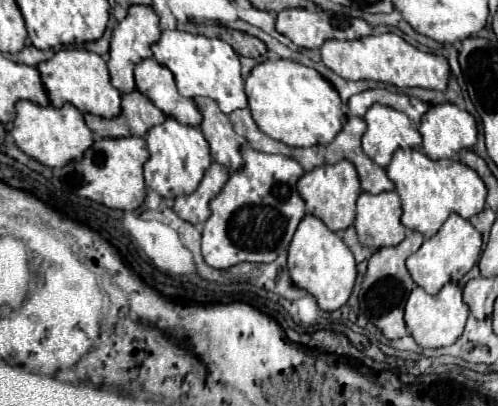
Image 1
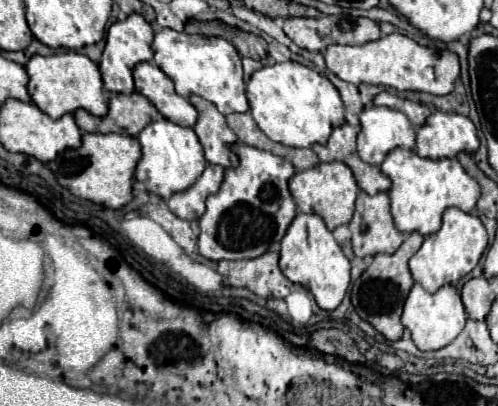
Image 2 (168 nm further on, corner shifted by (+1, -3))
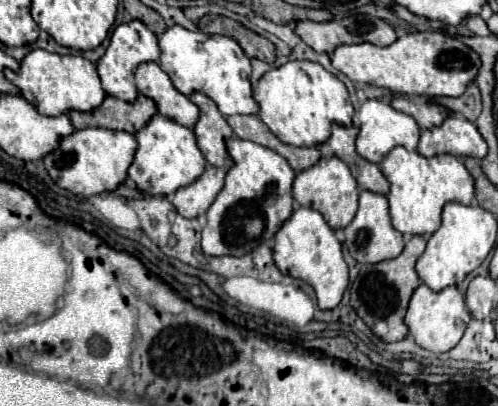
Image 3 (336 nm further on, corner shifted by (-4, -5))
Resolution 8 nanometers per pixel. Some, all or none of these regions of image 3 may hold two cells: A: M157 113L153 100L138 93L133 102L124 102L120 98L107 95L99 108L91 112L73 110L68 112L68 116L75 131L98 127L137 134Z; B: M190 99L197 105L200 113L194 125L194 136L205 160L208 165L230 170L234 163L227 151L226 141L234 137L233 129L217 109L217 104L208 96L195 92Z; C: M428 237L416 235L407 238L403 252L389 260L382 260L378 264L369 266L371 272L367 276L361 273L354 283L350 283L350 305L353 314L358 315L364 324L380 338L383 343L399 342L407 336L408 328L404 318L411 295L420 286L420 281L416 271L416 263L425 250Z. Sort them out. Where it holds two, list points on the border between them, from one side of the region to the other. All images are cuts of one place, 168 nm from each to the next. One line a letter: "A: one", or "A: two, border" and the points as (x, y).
A: one
B: one
C: one

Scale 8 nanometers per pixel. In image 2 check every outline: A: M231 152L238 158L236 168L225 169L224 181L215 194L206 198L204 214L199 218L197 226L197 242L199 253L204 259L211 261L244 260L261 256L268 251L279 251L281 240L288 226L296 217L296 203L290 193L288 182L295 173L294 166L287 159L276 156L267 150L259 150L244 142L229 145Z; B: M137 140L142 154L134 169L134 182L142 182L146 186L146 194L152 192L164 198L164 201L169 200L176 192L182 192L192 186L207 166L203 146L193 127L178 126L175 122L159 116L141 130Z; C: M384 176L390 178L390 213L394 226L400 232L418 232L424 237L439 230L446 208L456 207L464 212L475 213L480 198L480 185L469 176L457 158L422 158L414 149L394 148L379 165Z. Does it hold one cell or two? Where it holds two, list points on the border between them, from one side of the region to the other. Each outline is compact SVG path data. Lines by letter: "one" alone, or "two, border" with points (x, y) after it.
A: one
B: one
C: one

